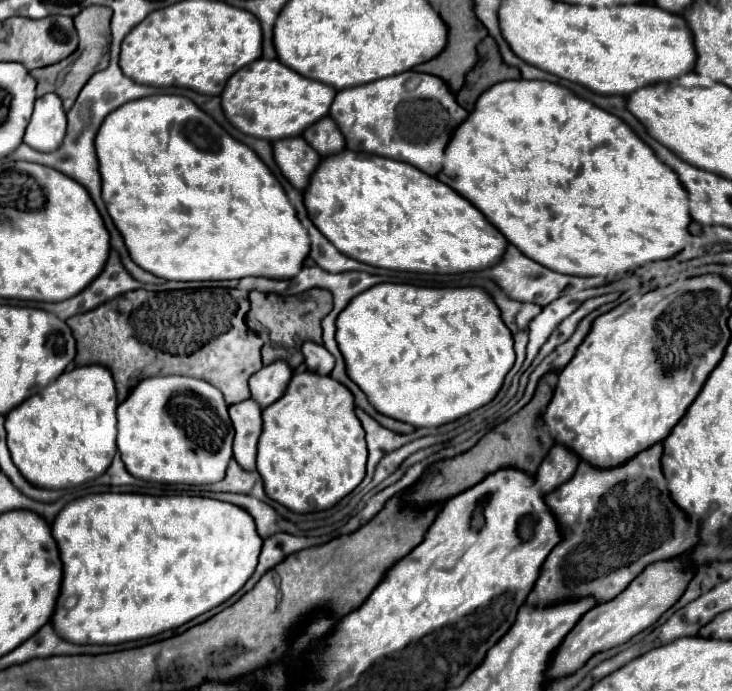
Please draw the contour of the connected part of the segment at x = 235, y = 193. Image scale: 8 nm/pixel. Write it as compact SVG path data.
M151 95L151 97L135 99L121 105L113 113L109 113L103 125L99 127L95 137L95 153L99 161L103 201L105 201L107 213L111 215L119 233L123 235L123 241L127 245L131 259L147 273L153 273L155 277L163 277L169 281L209 281L209 279L243 279L243 277L291 279L295 277L295 273L299 273L299 265L303 265L307 257L309 241L307 241L305 225L301 225L299 219L295 217L295 209L287 199L287 195L283 193L283 187L279 185L279 181L273 177L269 167L257 157L253 149L235 141L223 127L219 127L213 121L213 117L201 111L191 99L181 95Z

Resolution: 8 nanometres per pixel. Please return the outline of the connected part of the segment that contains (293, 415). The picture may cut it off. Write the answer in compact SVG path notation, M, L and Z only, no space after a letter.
M311 371L295 373L283 397L263 409L263 431L257 445L257 471L265 481L265 493L287 509L295 513L309 513L333 507L363 481L365 461L365 433L355 415L353 395L333 377Z

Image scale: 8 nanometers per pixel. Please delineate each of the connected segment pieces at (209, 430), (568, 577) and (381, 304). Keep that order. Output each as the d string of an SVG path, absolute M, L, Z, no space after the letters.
M167 375L167 377L149 377L143 379L133 391L131 395L119 403L117 407L117 427L119 427L119 435L117 435L117 447L121 453L121 459L127 467L127 471L143 481L153 481L153 483L185 483L185 485L203 485L203 483L217 483L225 477L225 469L229 459L233 457L231 451L231 443L233 443L233 425L229 421L229 413L227 413L227 403L223 401L223 393L213 387L211 383L203 381L203 379L195 379L195 377L183 377L183 375Z
M659 441L651 449L645 449L623 465L611 469L593 467L587 461L581 461L569 481L547 493L545 501L561 525L563 541L551 551L551 555L543 563L541 575L527 597L529 605L543 607L589 595L595 597L599 603L605 603L617 597L647 565L681 555L691 549L691 545L699 543L699 525L695 525L695 521L691 521L689 515L671 499L667 479L661 469L661 453L663 443Z
M379 283L357 297L337 317L337 343L343 347L349 377L383 415L413 427L439 427L487 405L515 363L513 335L481 287L415 287Z

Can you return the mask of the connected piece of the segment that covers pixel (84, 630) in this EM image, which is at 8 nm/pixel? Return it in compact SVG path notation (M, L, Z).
M99 493L99 495L87 495L87 497L67 503L53 521L53 537L59 545L59 553L63 561L63 585L61 585L61 595L57 599L57 609L51 621L59 637L71 643L93 643L93 645L117 645L125 641L153 637L167 629L181 627L193 617L221 605L247 583L247 579L255 571L259 549L263 545L263 539L259 537L255 529L253 517L243 507L237 507L233 503L223 503L217 499L209 499L209 497L189 497L189 495L153 497L153 495L137 495L137 493Z

